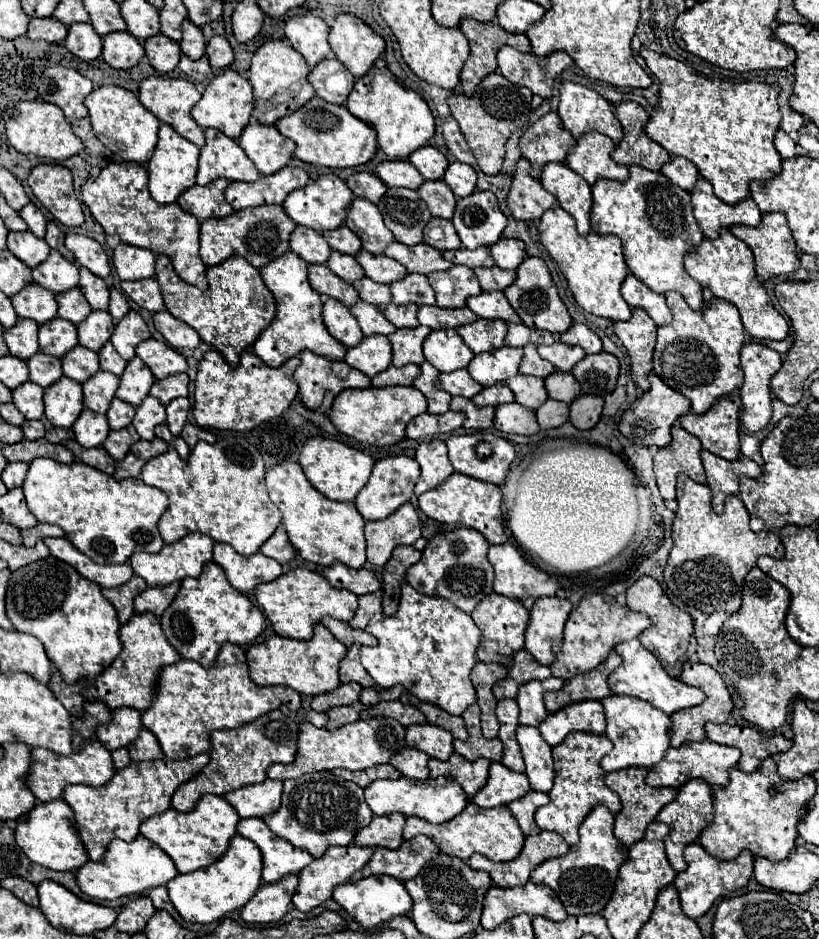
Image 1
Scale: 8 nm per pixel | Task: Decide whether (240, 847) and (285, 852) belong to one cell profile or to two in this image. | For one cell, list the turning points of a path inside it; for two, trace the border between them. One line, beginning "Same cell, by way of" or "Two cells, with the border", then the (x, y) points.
Two cells, with the border (236, 832), (253, 841), (259, 848), (259, 851), (261, 851), (263, 860), (262, 883)

